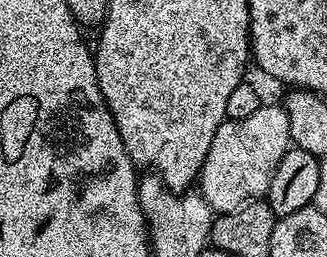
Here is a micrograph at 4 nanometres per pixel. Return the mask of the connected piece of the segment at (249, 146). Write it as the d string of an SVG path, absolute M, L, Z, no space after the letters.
M263 103L253 115L248 115L248 119L223 121L212 138L212 147L208 147L197 188L215 214L236 211L250 201L265 198L272 175L276 175L280 159L284 159L290 148L292 142L285 108L281 104Z

